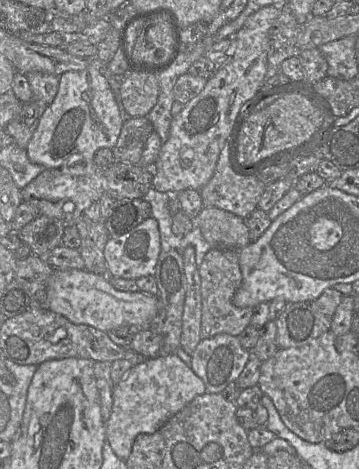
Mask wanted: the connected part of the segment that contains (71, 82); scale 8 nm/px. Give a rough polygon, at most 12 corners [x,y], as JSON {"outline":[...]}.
{"outline":[[97,56],[59,77],[26,148],[60,169],[113,149],[124,124]]}

